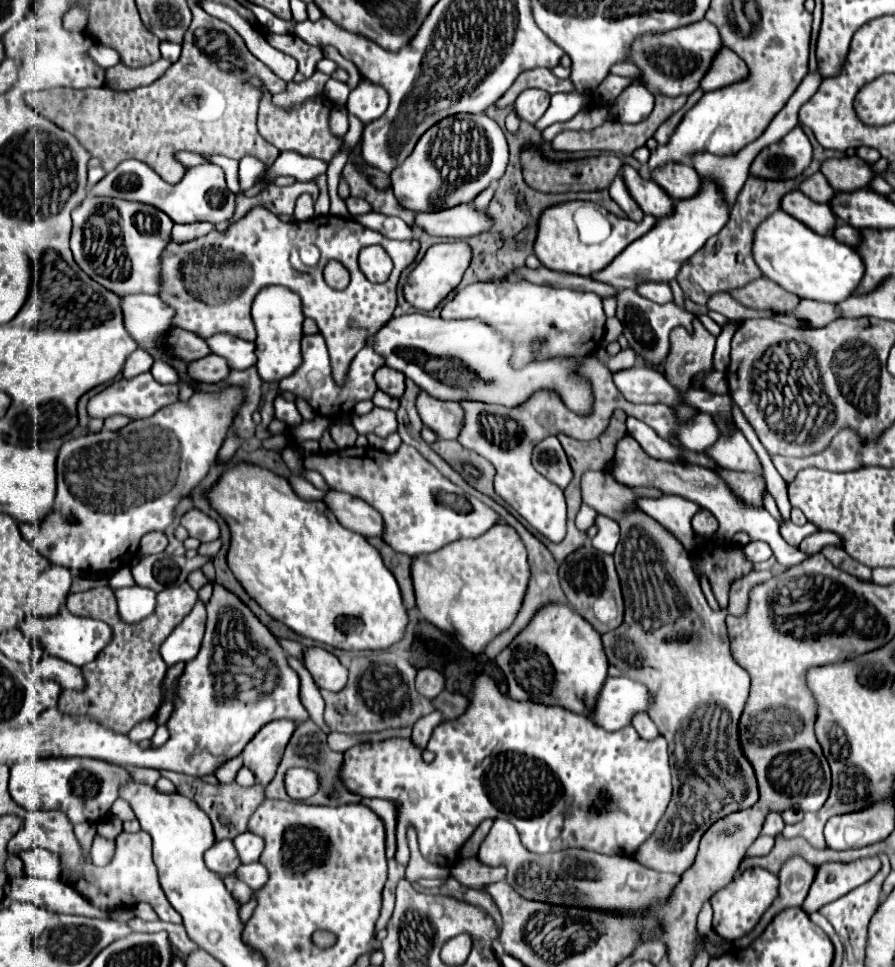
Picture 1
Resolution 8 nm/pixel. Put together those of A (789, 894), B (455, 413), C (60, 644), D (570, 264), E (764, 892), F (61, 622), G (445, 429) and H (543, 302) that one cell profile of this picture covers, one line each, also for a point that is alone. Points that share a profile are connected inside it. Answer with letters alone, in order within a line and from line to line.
A
B G
C F
D
E
H

